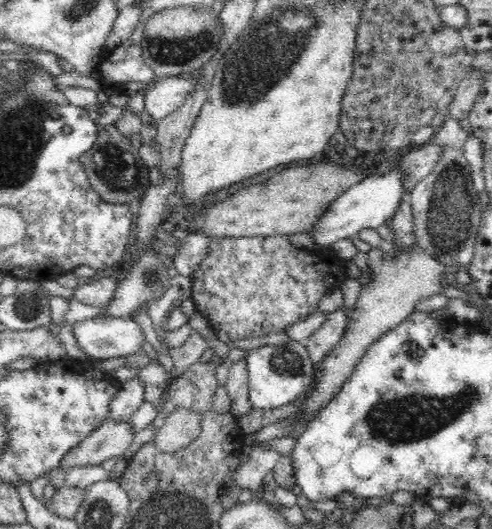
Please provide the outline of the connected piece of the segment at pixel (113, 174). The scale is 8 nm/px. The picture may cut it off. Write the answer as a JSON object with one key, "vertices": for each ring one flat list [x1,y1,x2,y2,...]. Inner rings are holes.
{"vertices":[[104,121,99,127,99,135,95,145,81,155,88,180,92,188,107,203,131,203,141,199,149,189,150,172,145,168,143,159,139,156,138,143,123,137,112,121]]}

